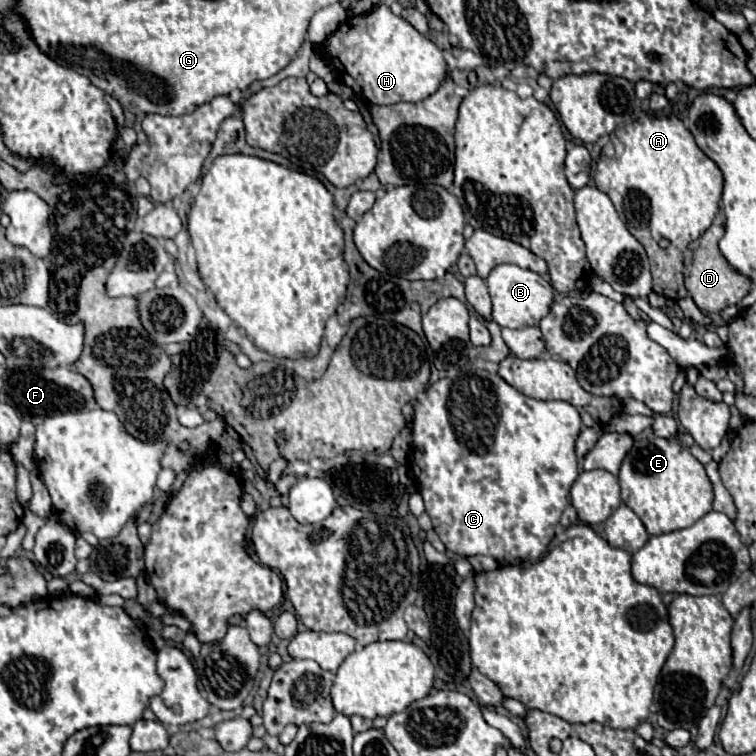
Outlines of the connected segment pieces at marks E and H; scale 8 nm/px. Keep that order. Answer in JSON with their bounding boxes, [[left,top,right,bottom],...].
[[619,435,713,535],[323,5,445,105]]

